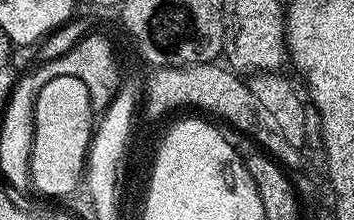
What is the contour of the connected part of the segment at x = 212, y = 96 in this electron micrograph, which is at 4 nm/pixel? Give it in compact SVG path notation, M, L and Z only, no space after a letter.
M199 62L193 66L158 67L151 74L144 83L141 104L141 114L144 114L147 121L155 122L171 110L183 106L196 106L197 109L204 110L204 112L199 111L204 115L214 116L216 119L224 118L224 122L230 129L239 131L248 139L254 140L257 137L257 132L253 132L253 130L249 132L249 128L241 128L243 122L235 118L235 94L245 94L248 83L226 65L215 62Z

